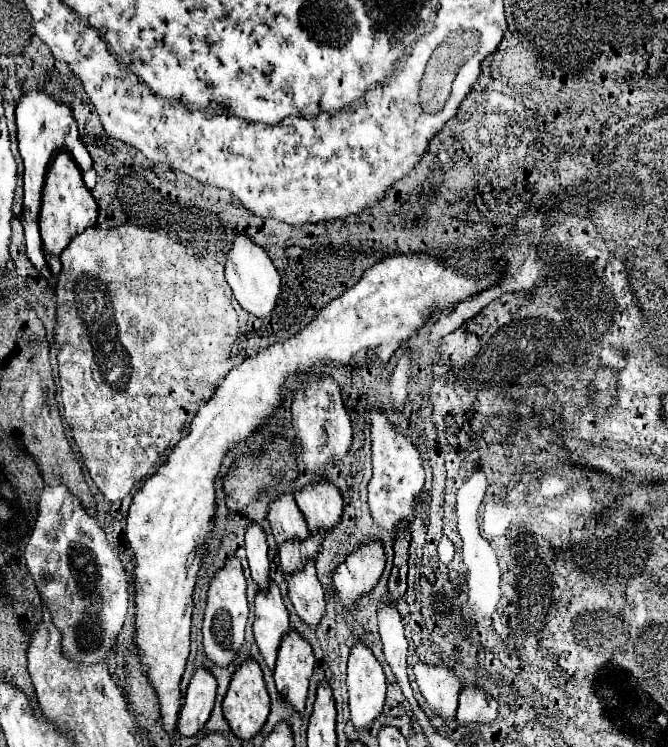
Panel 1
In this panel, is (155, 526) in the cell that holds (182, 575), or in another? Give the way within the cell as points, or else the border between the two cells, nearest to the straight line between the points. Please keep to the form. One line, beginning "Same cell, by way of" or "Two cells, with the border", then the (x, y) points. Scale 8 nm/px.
Same cell, by way of (166, 551)

